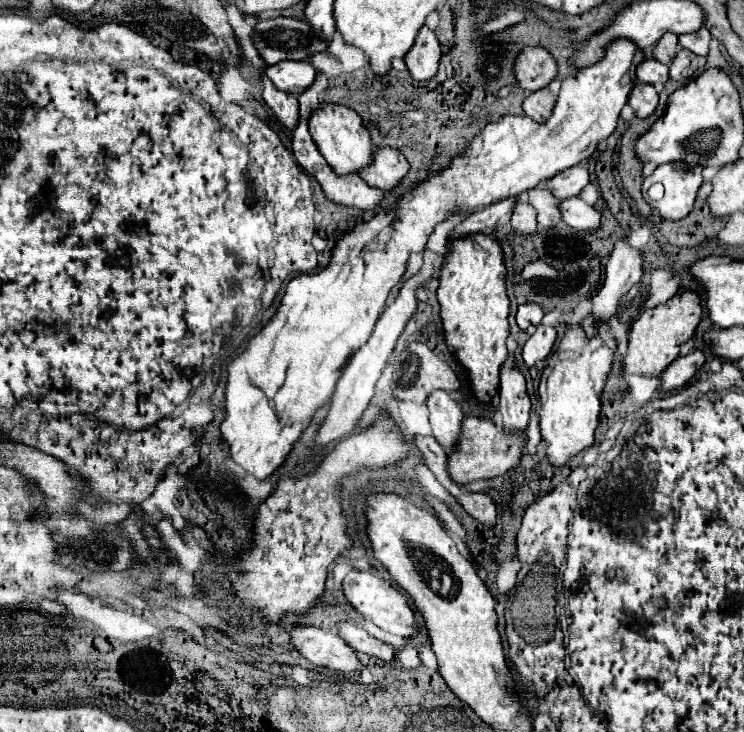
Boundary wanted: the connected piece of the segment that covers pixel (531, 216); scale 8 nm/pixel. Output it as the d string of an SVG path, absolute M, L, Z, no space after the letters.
M518 200L512 210L510 228L523 234L534 234L537 232L537 214L534 208L530 208L528 202Z

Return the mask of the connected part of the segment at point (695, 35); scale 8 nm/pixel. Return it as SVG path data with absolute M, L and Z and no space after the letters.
M700 28L700 30L690 32L690 34L682 34L682 36L678 36L678 40L680 40L682 48L688 48L688 50L692 50L698 56L706 56L708 54L710 32L706 28Z

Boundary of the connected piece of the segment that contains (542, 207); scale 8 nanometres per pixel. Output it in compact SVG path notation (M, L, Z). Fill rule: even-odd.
M532 188L532 190L528 190L528 202L536 208L536 212L538 212L538 224L540 226L550 228L550 226L554 226L560 220L558 198L554 198L544 188Z

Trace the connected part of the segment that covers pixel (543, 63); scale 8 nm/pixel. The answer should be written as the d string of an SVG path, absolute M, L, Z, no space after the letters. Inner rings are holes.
M524 46L514 60L516 84L524 90L540 90L556 76L556 60L544 48Z

